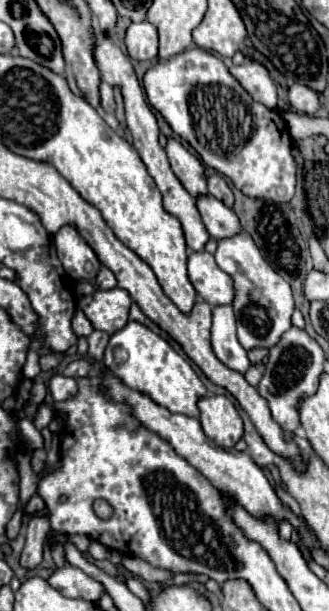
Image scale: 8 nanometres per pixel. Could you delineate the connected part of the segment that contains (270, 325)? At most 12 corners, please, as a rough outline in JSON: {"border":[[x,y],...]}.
{"border":[[246,231],[214,259],[234,283],[240,345],[270,349],[292,325],[290,285]]}

